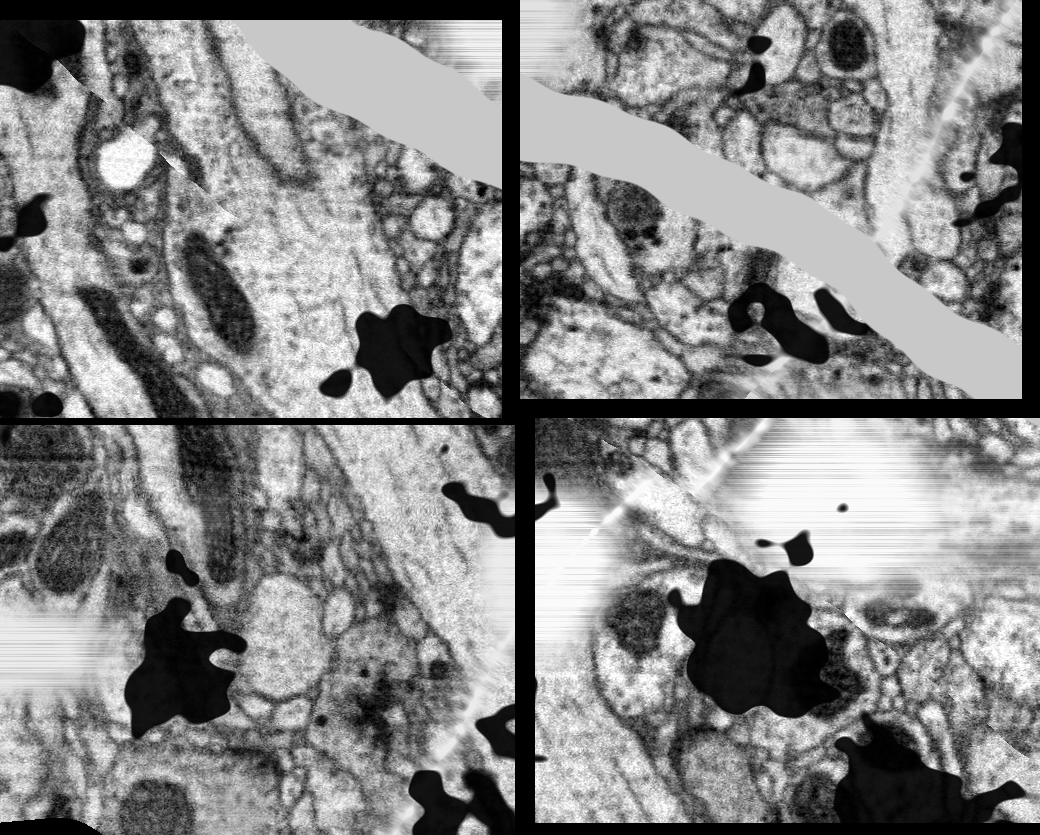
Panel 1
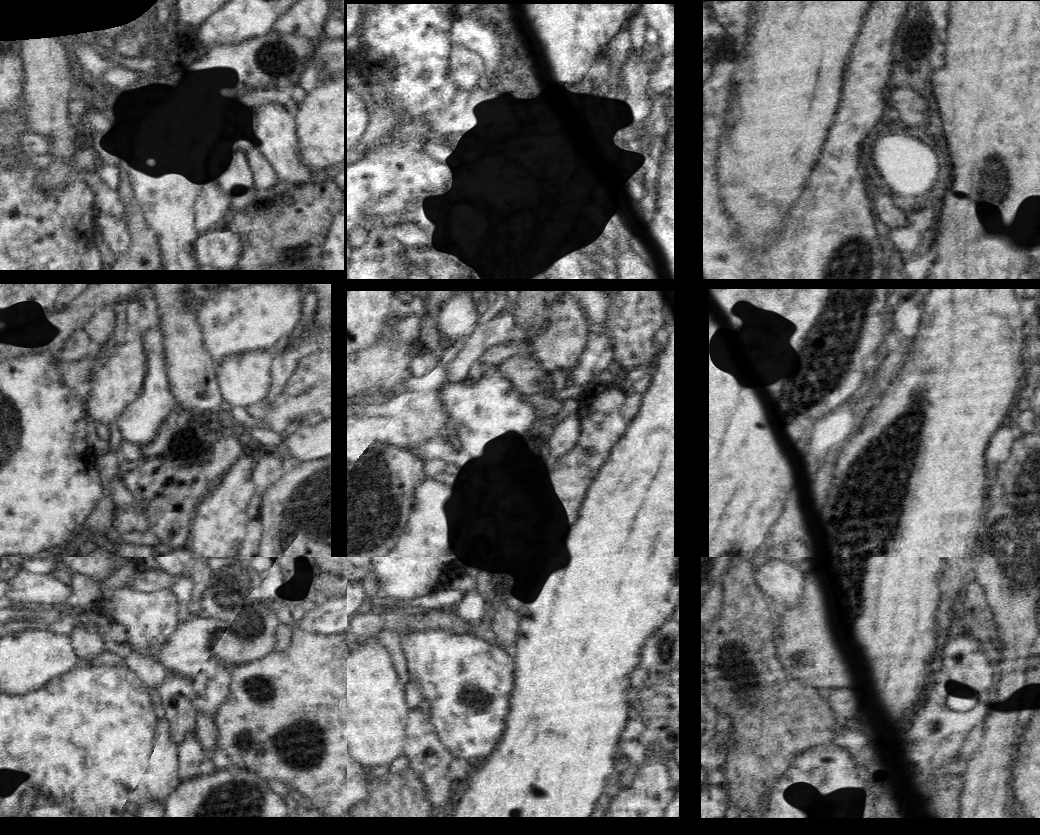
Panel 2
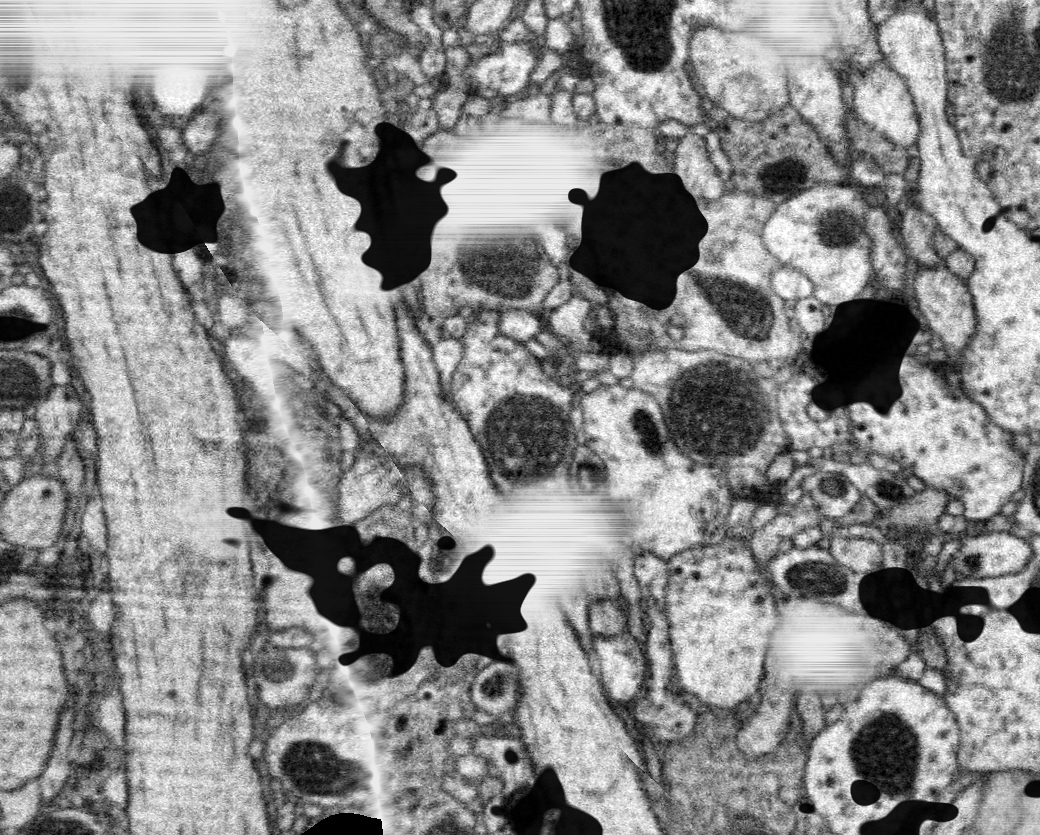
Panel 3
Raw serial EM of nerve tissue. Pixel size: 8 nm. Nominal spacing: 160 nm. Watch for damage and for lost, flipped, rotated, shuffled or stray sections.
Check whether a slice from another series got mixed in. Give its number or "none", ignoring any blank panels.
none

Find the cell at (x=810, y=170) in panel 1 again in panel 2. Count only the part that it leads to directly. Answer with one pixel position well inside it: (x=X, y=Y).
(x=236, y=322)

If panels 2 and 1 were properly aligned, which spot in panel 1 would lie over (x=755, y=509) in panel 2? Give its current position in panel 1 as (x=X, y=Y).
(x=366, y=485)

